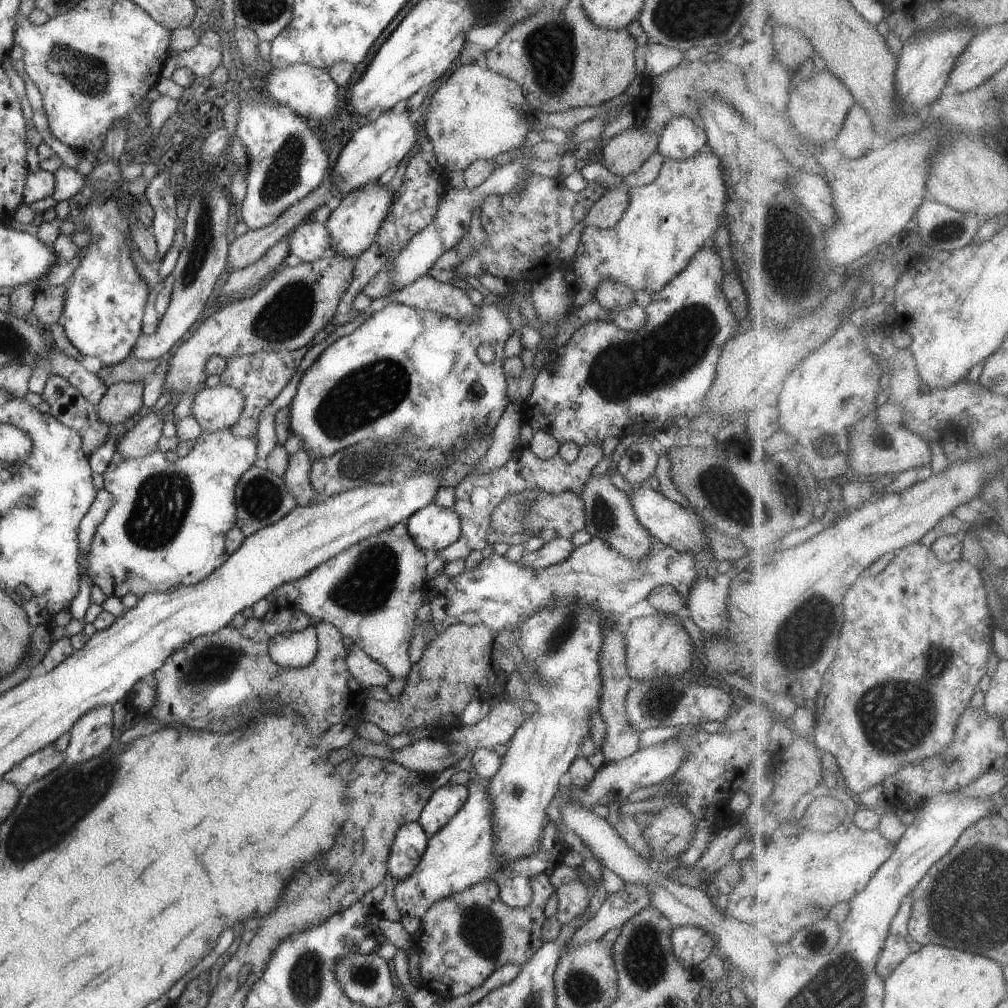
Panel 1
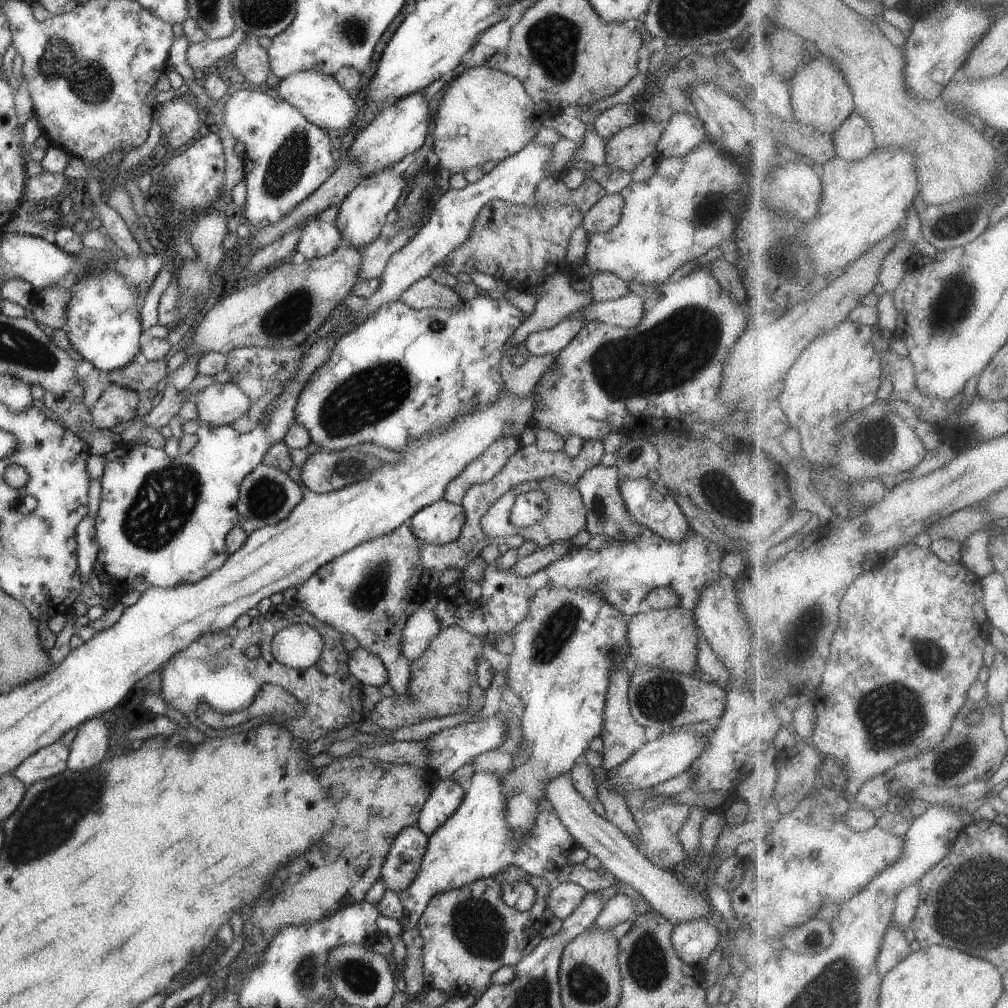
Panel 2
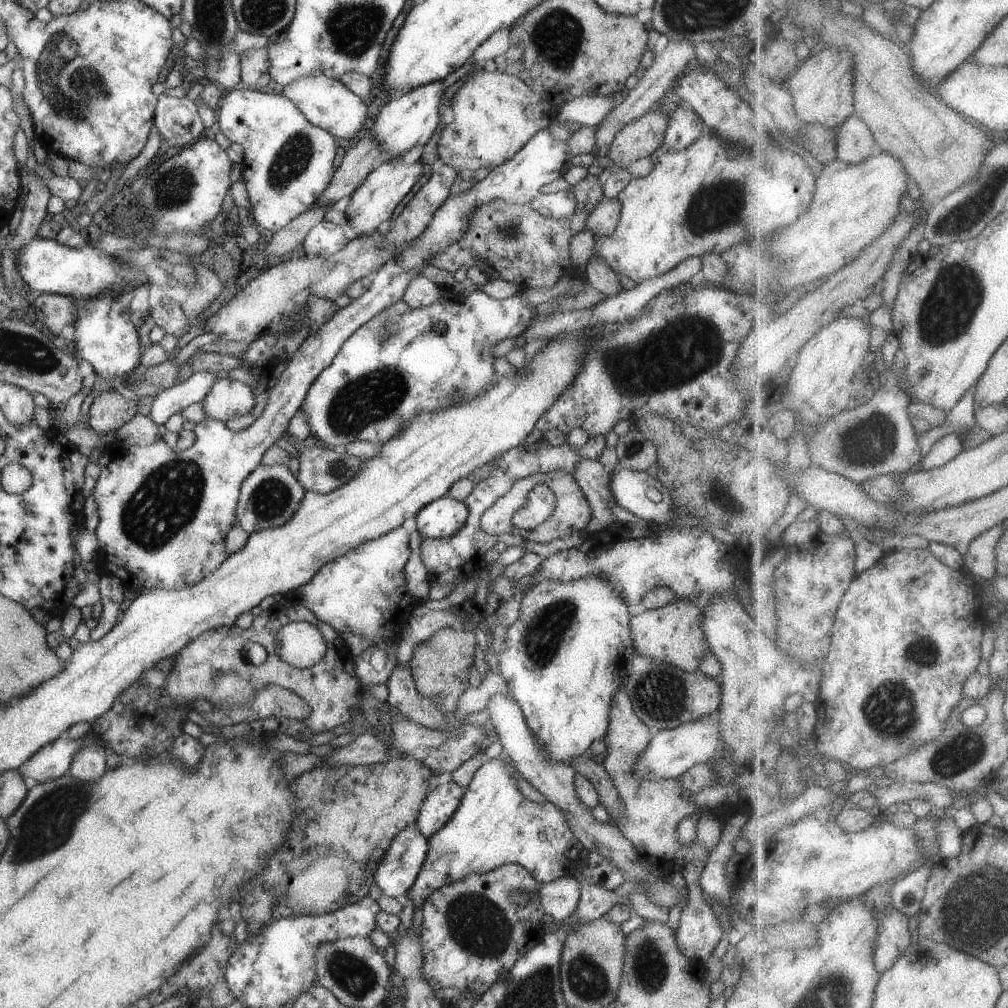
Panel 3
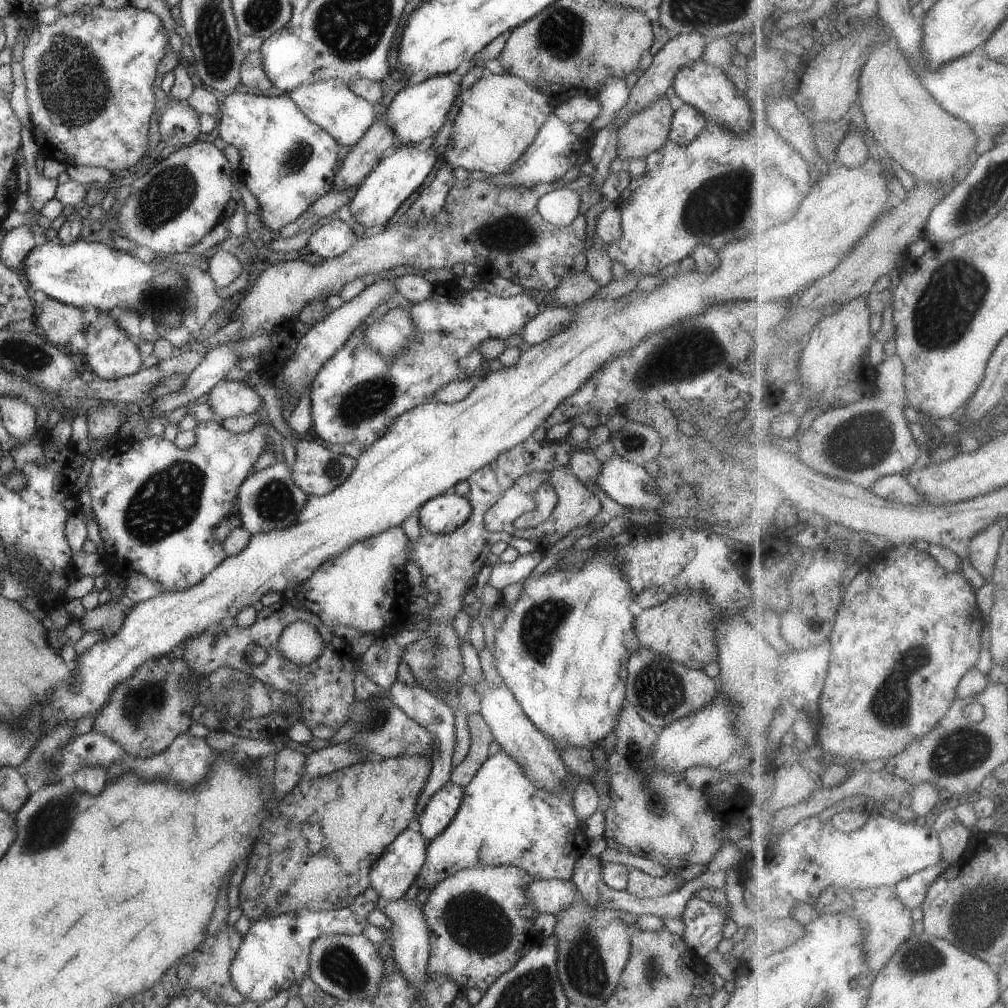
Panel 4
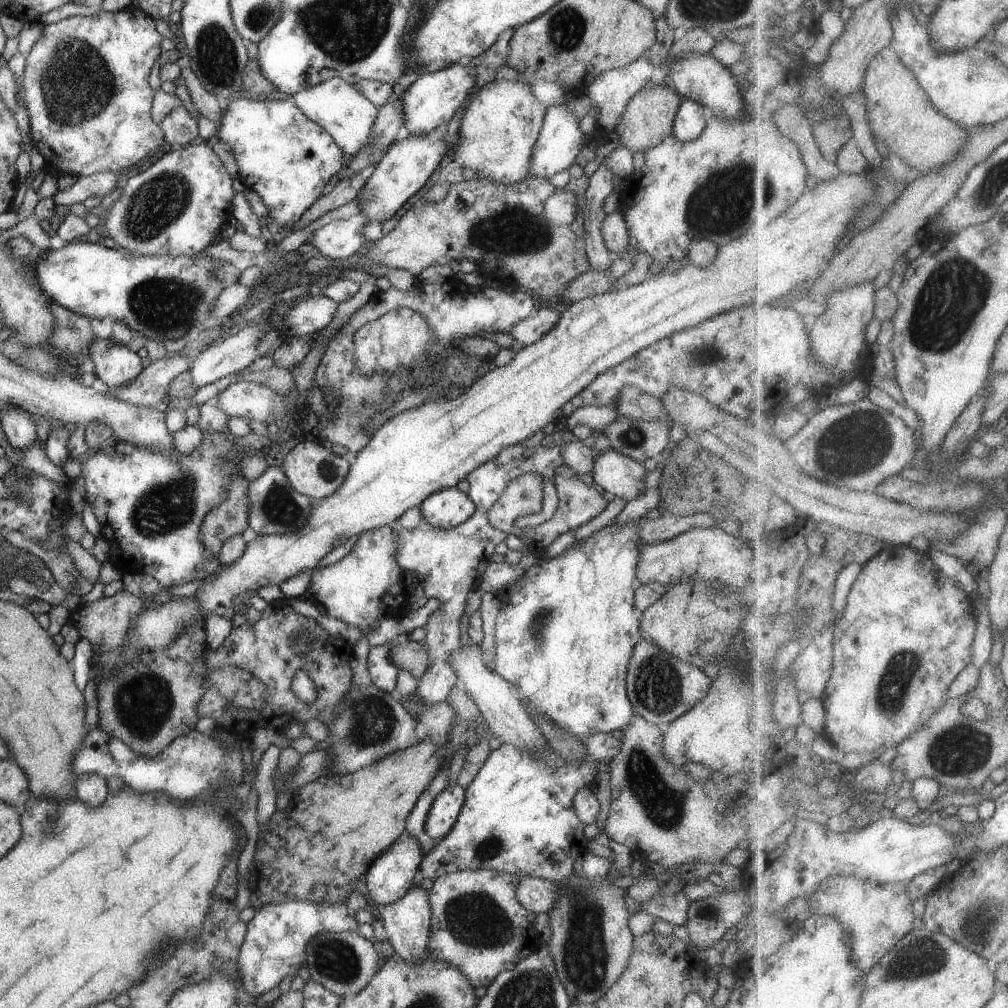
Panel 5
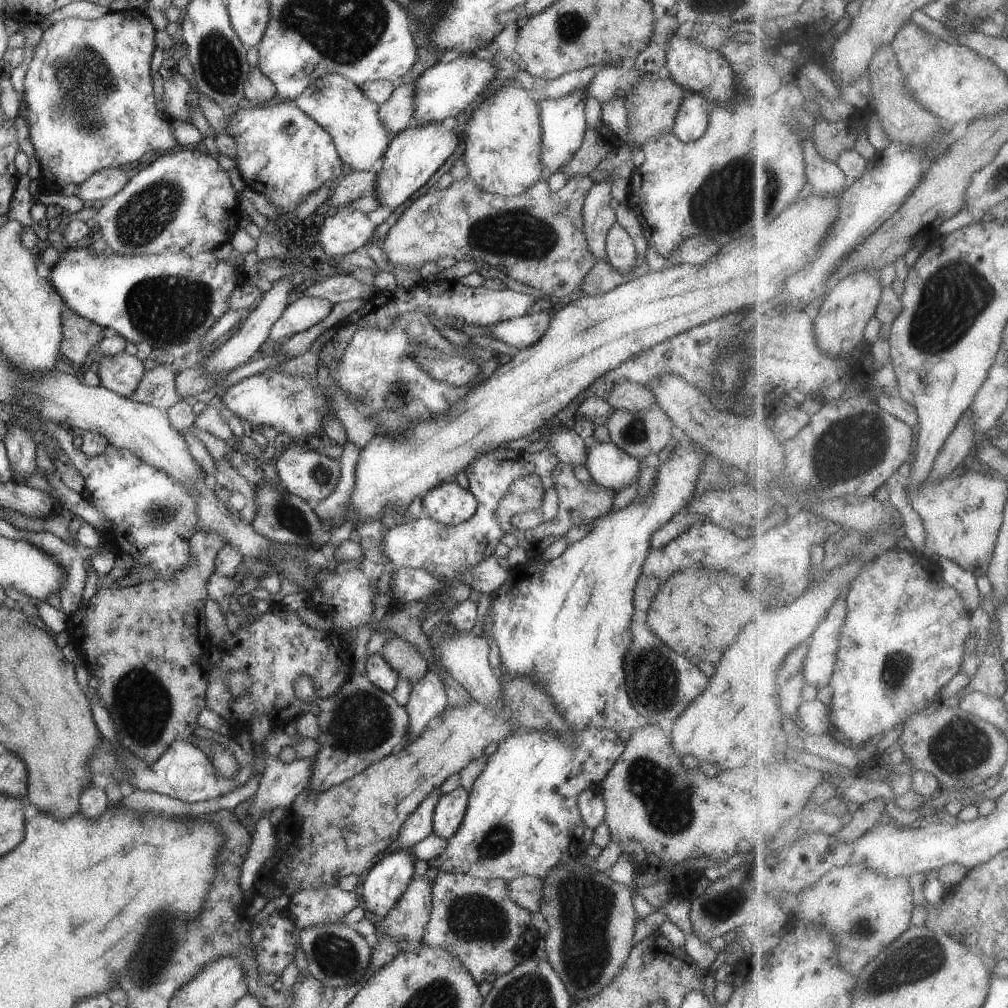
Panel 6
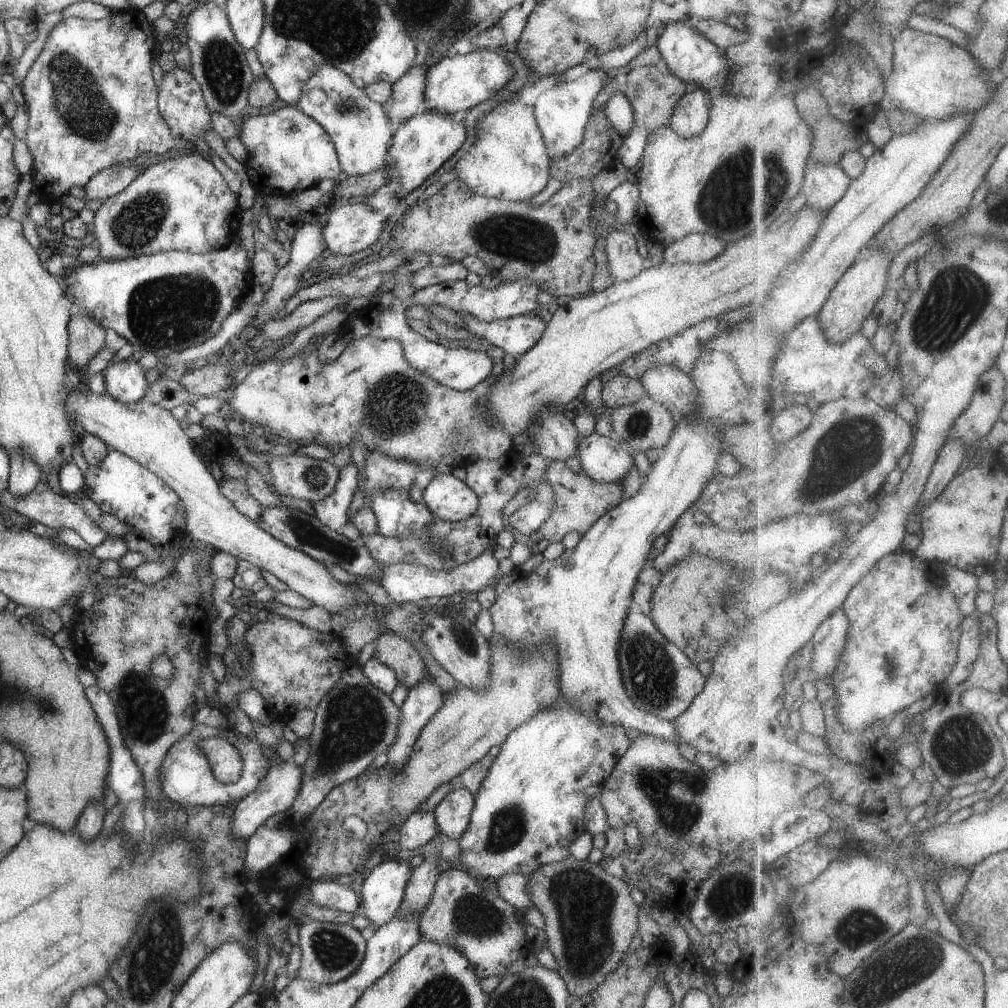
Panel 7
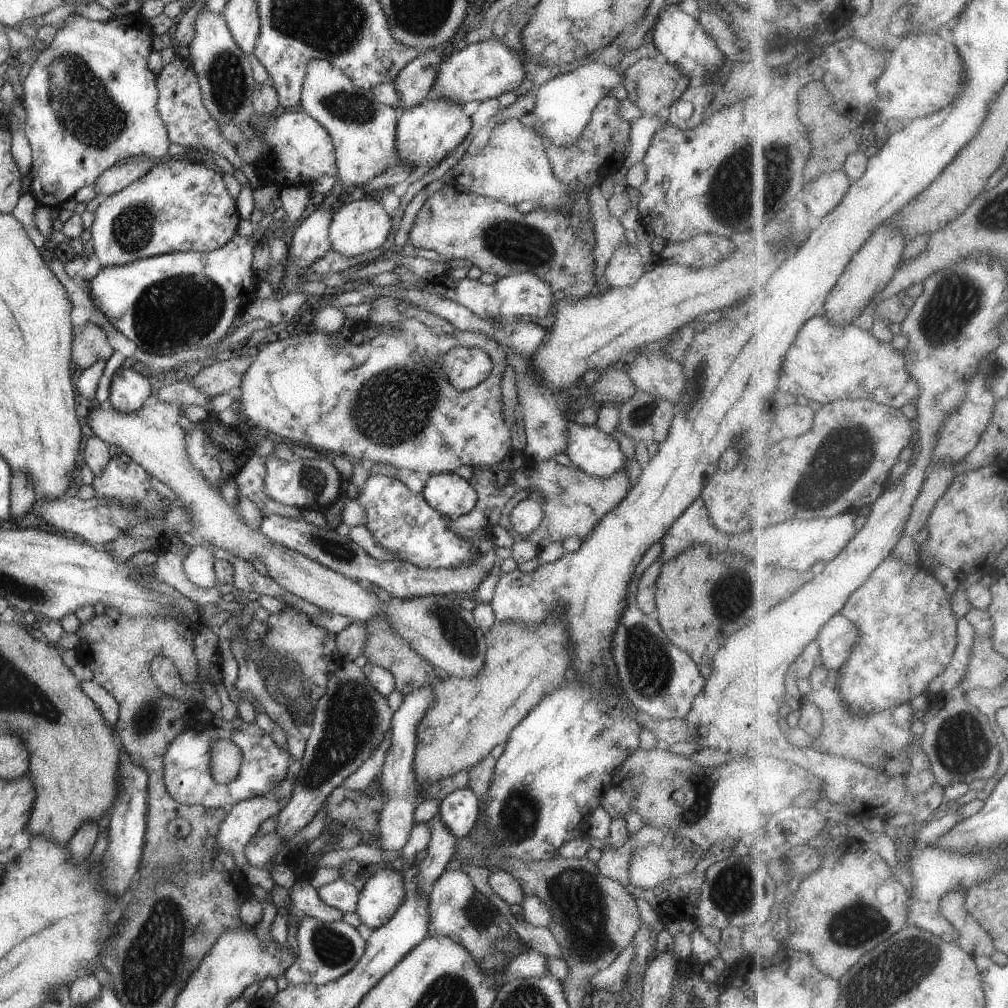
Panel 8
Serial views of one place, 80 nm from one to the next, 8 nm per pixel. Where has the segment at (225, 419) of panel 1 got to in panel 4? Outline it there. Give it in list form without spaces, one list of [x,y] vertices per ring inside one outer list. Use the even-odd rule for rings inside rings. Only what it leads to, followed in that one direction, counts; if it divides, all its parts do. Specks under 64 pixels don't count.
[[[224,380],[211,388],[206,404],[222,420],[245,417],[262,408],[263,400],[247,382]]]

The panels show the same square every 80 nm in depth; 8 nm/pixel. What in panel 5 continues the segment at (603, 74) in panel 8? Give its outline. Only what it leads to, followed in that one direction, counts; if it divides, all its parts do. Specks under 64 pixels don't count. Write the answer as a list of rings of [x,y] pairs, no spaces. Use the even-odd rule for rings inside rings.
[[[565,104],[548,107],[538,140],[535,142],[534,153],[529,162],[530,176],[550,180],[558,172],[575,169],[575,160],[582,150],[585,136],[580,129],[579,122],[580,119]]]

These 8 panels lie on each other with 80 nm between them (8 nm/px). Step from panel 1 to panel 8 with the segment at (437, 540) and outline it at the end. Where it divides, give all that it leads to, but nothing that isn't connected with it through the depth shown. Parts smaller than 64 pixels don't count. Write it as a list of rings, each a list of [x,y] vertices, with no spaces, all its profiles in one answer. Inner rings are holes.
[[[456,473],[433,474],[421,493],[434,510],[452,519],[468,514],[477,501],[477,492],[469,480]]]

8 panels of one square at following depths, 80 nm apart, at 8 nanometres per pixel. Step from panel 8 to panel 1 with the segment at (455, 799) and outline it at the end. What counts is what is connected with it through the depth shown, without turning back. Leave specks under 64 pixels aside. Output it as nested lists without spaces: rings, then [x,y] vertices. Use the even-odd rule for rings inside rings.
[[[448,782],[435,790],[426,801],[422,812],[419,814],[420,826],[431,837],[442,827],[445,827],[468,800],[469,790],[467,785],[455,785]]]

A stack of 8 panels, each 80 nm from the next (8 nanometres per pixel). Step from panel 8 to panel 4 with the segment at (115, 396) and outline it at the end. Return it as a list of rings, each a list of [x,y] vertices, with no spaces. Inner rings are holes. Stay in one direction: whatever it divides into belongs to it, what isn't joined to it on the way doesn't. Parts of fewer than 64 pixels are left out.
[[[98,311],[94,322],[90,323],[82,332],[85,335],[87,347],[83,352],[86,366],[95,372],[98,377],[106,380],[116,380],[128,375],[133,375],[141,370],[143,356],[136,343],[128,333],[111,317],[108,311]]]

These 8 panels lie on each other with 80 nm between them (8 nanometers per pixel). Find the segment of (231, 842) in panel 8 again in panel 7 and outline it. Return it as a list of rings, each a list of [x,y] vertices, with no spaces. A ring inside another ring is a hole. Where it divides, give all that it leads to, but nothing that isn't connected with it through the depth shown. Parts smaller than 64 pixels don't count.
[[[274,761],[267,775],[258,783],[256,790],[246,795],[236,806],[233,806],[233,835],[250,838],[252,833],[273,814],[286,812],[294,804],[302,784],[303,768],[293,761]]]

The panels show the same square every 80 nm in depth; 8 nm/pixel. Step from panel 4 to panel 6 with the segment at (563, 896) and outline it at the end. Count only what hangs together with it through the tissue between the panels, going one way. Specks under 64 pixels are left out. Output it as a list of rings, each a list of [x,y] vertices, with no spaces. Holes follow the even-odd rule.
[[[524,875],[510,879],[508,882],[509,897],[518,906],[525,908],[531,913],[538,913],[543,901],[542,879]]]

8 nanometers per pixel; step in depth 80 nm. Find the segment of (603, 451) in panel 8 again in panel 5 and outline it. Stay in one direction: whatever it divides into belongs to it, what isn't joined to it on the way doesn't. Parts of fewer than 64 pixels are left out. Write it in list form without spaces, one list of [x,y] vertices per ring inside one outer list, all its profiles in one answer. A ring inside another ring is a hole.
[[[610,448],[595,457],[592,478],[612,497],[618,496],[627,503],[644,494],[646,472],[644,464]]]

